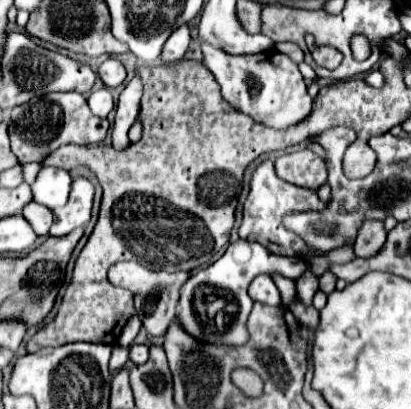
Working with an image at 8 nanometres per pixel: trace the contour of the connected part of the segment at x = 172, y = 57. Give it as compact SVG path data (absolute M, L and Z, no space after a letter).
M183 24L183 26L179 26L179 28L169 36L169 40L165 42L163 52L161 52L161 60L163 60L165 64L179 62L179 60L185 56L189 42L191 42L191 38L189 38L189 28Z

